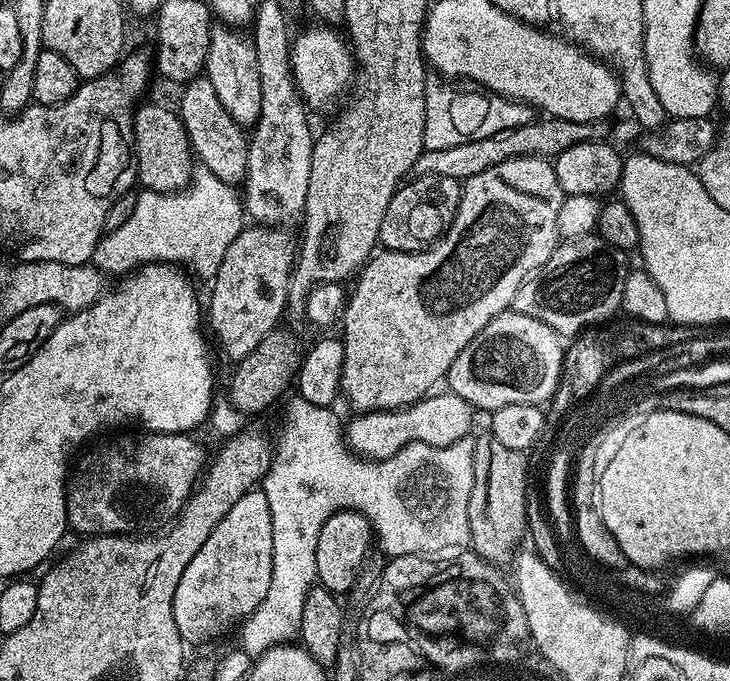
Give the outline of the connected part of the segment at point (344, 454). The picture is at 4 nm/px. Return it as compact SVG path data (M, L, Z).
M299 394L293 395L293 400L284 408L284 417L280 420L280 437L275 437L274 451L272 454L272 465L270 470L264 475L262 481L262 491L266 494L266 502L270 502L270 522L272 523L272 533L274 534L274 550L272 551L272 569L270 570L270 587L266 590L266 598L248 615L247 620L239 625L240 642L238 648L245 651L252 658L266 654L279 644L291 644L299 637L302 626L302 609L306 602L306 594L312 588L317 587L316 578L316 551L318 550L318 534L330 518L330 514L335 512L363 512L366 519L374 525L374 536L377 541L384 543L385 557L393 556L430 556L447 553L449 550L460 550L471 541L470 522L468 521L468 507L470 506L470 490L474 482L474 446L475 439L471 435L464 436L460 441L454 442L450 446L430 446L426 444L412 443L398 450L392 457L385 460L365 459L361 455L356 455L351 451L345 441L345 429L342 427L342 420L335 416L335 411L326 406L314 406L314 402L306 402Z

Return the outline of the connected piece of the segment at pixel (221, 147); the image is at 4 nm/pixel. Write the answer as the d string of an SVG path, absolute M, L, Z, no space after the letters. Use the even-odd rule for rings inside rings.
M207 75L195 76L183 85L180 96L178 113L185 126L188 140L193 153L198 157L199 163L208 168L212 174L218 174L222 182L233 186L244 183L244 175L248 169L248 142L249 137L245 129L222 106L214 86L210 86Z

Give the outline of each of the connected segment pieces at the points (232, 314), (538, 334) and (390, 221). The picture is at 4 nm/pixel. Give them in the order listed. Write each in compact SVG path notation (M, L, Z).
M245 226L244 229L242 229L242 231L238 234L238 238L234 238L234 242L230 242L230 247L226 249L226 255L224 255L222 258L222 266L218 266L218 270L216 271L215 276L211 277L210 284L212 284L212 297L210 297L209 300L206 300L206 320L207 320L207 323L208 323L208 320L210 323L212 323L213 333L211 332L211 335L214 337L214 340L215 340L214 335L216 335L216 340L218 343L220 343L221 350L224 351L225 354L228 355L230 359L232 359L232 362L239 362L239 361L245 360L245 358L247 358L249 354L254 350L254 346L258 346L258 342L262 342L262 338L266 338L266 334L270 334L271 332L277 331L279 324L276 324L276 323L278 323L279 320L283 318L284 308L287 309L289 307L288 283L290 282L290 278L292 277L292 266L296 262L296 253L298 251L298 244L297 244L297 241L294 239L294 236L292 240L291 234L288 232L284 232L284 231L288 231L288 230L285 230L283 227L280 227L280 226Z
M509 310L498 314L454 358L446 384L473 409L485 408L488 414L511 404L543 405L556 393L565 347L562 337L546 322Z
M418 176L409 179L396 189L386 206L386 214L380 227L379 243L389 252L421 252L439 240L458 210L461 187L461 181L454 178Z

